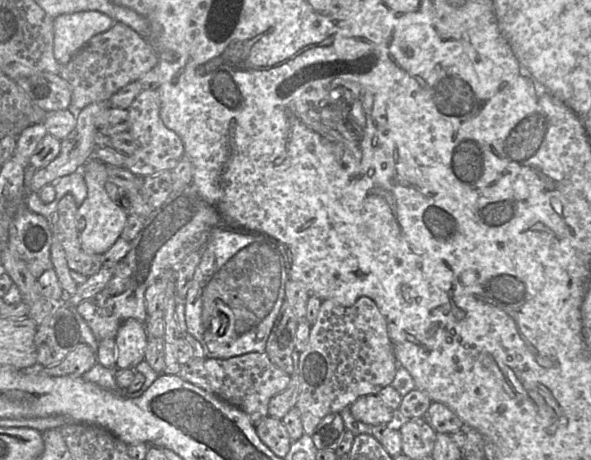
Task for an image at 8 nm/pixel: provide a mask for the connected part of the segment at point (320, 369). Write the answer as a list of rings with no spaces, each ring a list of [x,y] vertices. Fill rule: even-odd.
[[[362,296],[349,307],[332,300],[322,300],[317,318],[311,325],[308,342],[301,352],[293,352],[294,373],[298,376],[299,394],[295,408],[299,411],[304,433],[311,436],[324,417],[340,413],[359,397],[377,395],[384,387],[391,386],[399,362],[395,354],[387,322],[376,303]]]

